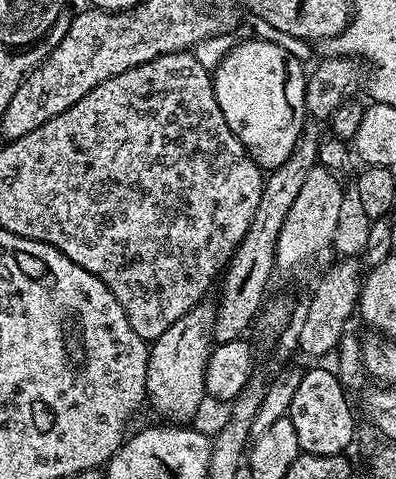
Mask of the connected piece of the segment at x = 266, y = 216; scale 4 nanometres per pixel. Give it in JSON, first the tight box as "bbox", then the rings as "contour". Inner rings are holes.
{"bbox":[212,128,320,342],"contour":[[[307,128],[299,135],[292,155],[280,163],[280,167],[269,170],[268,176],[262,182],[260,203],[256,207],[256,215],[252,215],[252,223],[244,235],[244,239],[234,250],[228,268],[221,274],[222,294],[216,300],[214,310],[214,331],[212,334],[215,342],[237,341],[243,336],[246,328],[255,324],[256,318],[267,300],[266,288],[270,285],[270,275],[275,272],[274,251],[280,237],[280,227],[284,219],[288,219],[288,210],[300,192],[304,178],[308,171],[312,171],[318,164],[318,143],[320,133]]]}

